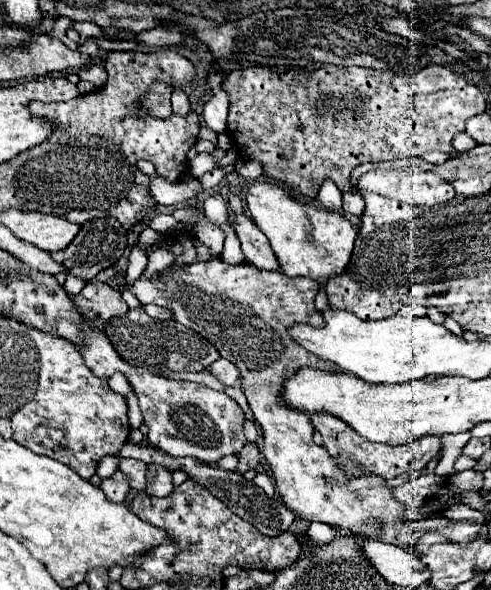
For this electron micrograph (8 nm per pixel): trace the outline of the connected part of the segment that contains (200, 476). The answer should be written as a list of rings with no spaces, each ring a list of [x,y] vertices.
[[[127,442],[125,446],[123,446],[123,450],[119,450],[119,458],[137,458],[137,460],[141,460],[141,462],[157,462],[157,464],[161,464],[161,466],[165,466],[165,468],[169,468],[169,470],[185,470],[191,478],[195,478],[195,482],[199,482],[201,486],[207,486],[207,490],[213,494],[213,496],[217,496],[219,500],[223,500],[225,502],[225,506],[227,508],[231,508],[239,518],[243,518],[245,522],[251,522],[261,534],[265,534],[265,536],[273,536],[273,534],[277,534],[279,530],[289,530],[289,526],[291,526],[291,522],[293,522],[293,512],[285,506],[285,504],[281,504],[281,502],[275,502],[275,500],[271,500],[271,498],[267,498],[267,494],[263,494],[263,490],[259,490],[259,486],[255,486],[253,482],[249,482],[249,480],[245,480],[241,474],[237,474],[237,472],[231,472],[231,470],[217,470],[217,468],[209,468],[209,466],[205,466],[203,462],[199,462],[197,458],[191,458],[191,456],[187,456],[187,458],[173,458],[173,456],[169,456],[169,454],[165,454],[163,450],[157,450],[157,448],[153,448],[153,446],[141,446],[141,444],[131,444],[131,442]]]

